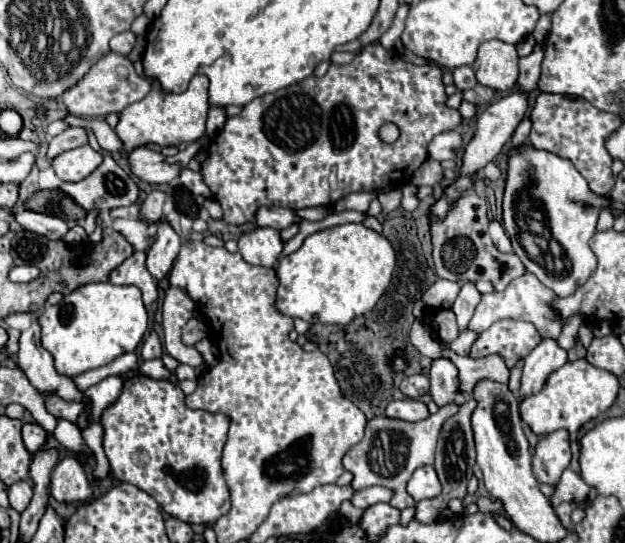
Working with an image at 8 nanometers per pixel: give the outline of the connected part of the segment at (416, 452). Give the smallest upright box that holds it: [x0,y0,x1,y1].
[342,403,458,511]

